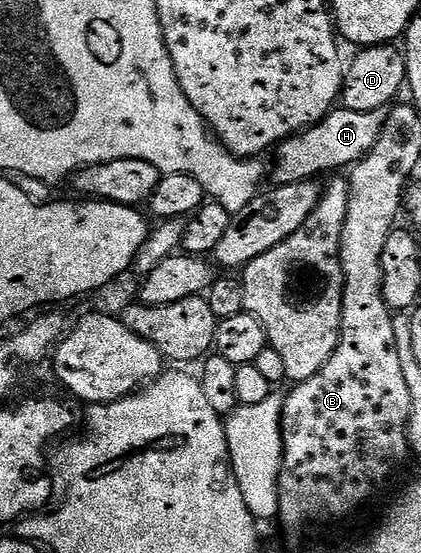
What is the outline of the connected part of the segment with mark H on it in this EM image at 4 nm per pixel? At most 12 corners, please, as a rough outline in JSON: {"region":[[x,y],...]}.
{"region":[[333,108],[276,151],[273,182],[303,183],[359,163],[385,108]]}

